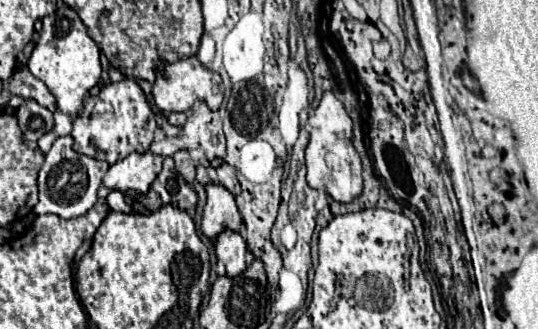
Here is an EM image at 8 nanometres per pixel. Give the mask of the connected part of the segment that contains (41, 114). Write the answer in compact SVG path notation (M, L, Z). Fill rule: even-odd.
M25 101L25 105L17 109L17 121L23 131L23 139L33 143L53 129L53 113L37 101Z

